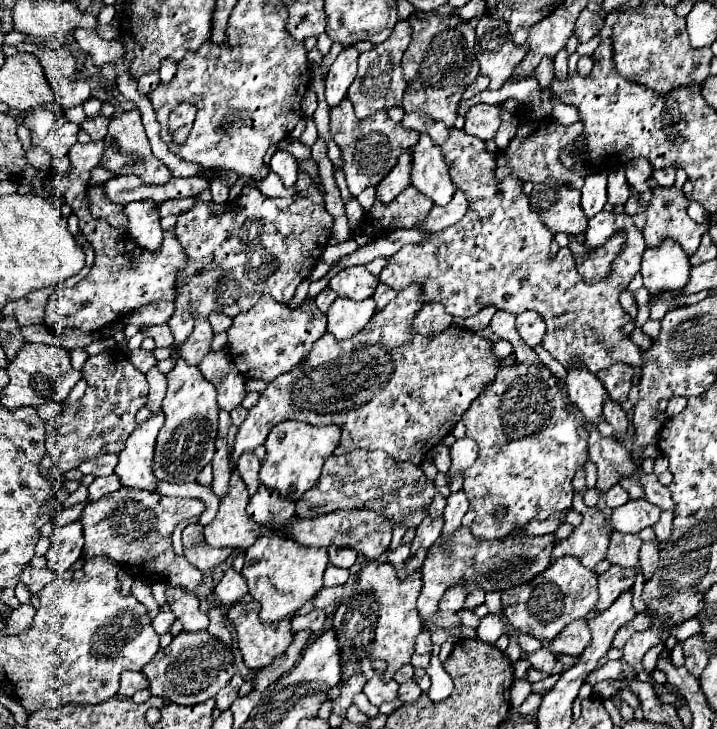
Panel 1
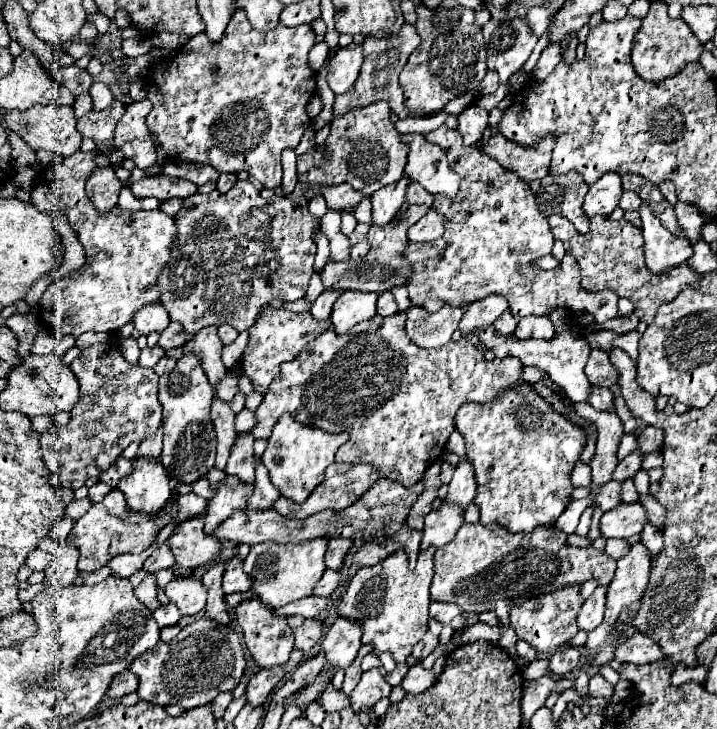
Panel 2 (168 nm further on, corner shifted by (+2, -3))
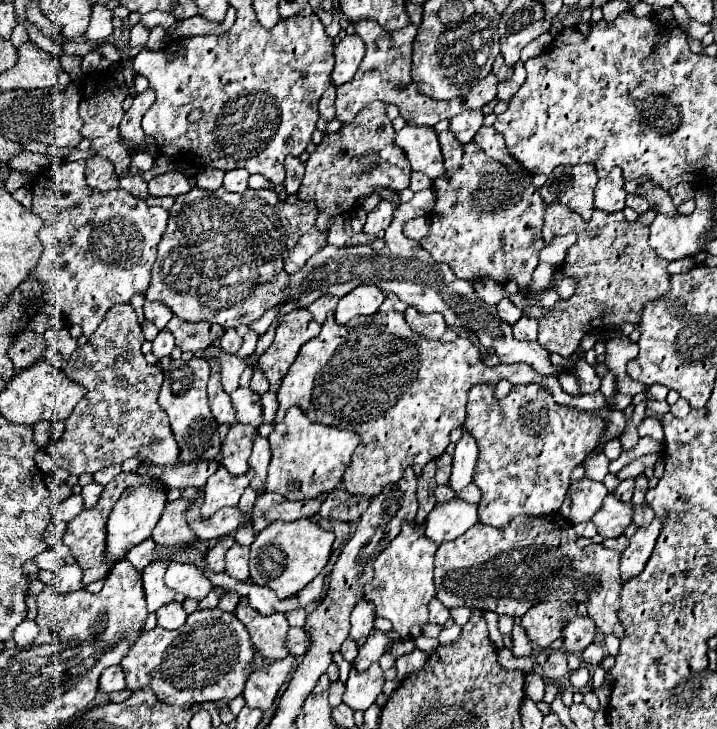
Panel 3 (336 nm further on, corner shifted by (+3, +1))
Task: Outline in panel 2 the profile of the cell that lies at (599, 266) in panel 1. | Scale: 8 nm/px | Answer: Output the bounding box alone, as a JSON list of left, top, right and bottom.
[548,214,698,324]

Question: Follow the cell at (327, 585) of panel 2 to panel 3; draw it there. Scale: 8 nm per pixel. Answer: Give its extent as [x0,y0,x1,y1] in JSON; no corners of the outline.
[297,574,325,608]

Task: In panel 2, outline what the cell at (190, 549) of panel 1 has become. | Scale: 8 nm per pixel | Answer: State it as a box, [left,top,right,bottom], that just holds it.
[168,516,220,568]

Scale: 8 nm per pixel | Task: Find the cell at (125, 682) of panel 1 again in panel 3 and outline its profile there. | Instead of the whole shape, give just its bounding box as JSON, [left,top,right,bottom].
[99,666,127,692]

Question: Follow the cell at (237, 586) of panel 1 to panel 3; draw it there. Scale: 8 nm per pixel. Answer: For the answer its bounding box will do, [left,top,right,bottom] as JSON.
[227,544,249,582]

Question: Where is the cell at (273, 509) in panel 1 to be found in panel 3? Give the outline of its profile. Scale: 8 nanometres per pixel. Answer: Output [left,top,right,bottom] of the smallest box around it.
[249,436,271,492]

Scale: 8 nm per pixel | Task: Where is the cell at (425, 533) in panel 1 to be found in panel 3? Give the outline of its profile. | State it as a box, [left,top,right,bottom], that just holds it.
[425,498,477,544]

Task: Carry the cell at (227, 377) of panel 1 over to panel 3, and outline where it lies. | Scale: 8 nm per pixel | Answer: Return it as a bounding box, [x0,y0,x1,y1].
[231,388,261,428]

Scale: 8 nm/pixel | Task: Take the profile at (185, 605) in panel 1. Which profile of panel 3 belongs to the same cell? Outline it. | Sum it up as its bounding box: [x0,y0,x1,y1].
[165,562,213,600]

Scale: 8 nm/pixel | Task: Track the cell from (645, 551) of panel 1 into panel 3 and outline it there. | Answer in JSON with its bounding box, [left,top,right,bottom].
[633,504,655,528]

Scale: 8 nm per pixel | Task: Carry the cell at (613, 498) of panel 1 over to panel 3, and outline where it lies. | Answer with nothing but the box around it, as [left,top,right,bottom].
[569,478,607,524]

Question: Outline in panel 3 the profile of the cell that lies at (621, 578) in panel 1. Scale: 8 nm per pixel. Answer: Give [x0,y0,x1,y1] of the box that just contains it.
[563,616,595,652]

